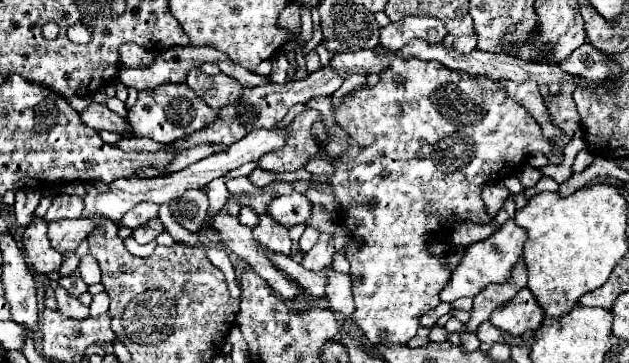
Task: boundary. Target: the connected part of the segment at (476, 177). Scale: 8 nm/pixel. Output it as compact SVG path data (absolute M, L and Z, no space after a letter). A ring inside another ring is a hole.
M391 56L391 68L387 72L381 72L381 82L375 84L375 86L363 86L363 88L357 88L353 90L351 94L347 94L343 98L341 104L333 106L333 120L339 128L343 128L349 136L349 148L345 154L341 156L335 156L335 158L329 158L331 164L335 166L335 172L329 174L329 176L313 176L311 180L297 180L293 182L293 190L299 192L299 194L307 194L307 190L313 186L313 182L321 182L321 184L329 184L333 188L333 196L335 196L335 202L339 204L337 208L337 218L339 222L343 224L343 228L347 230L347 236L349 240L345 242L345 256L351 264L351 280L353 280L353 300L355 300L355 312L353 312L353 322L363 330L363 334L367 336L367 340L371 344L407 344L417 328L419 328L419 318L427 312L427 310L433 310L437 304L439 304L439 292L441 288L447 284L449 276L451 276L451 268L449 268L449 262L447 262L447 254L431 254L427 252L427 246L431 242L445 242L443 238L447 236L447 232L451 230L451 226L455 222L473 222L473 224L491 224L493 218L487 214L485 210L485 204L481 200L481 190L487 182L491 180L497 180L497 178L503 178L508 174L519 169L520 164L523 164L527 160L527 156L535 150L543 152L547 158L549 158L549 164L563 164L563 148L571 142L571 138L581 130L579 122L579 112L575 108L575 102L573 102L573 92L577 90L577 82L563 82L561 84L561 92L551 96L551 100L545 100L545 106L547 106L547 112L553 120L553 126L557 126L561 130L561 136L553 138L553 140L547 140L543 138L543 130L539 126L539 122L529 114L527 108L521 108L519 102L515 102L513 98L509 98L507 90L503 90L499 86L497 80L491 80L487 76L473 76L473 74L467 74L467 72L457 72L457 70L449 70L447 66L443 66L441 62L437 60L429 60L429 62L423 62L419 58L411 58L411 60L403 60L399 56Z

